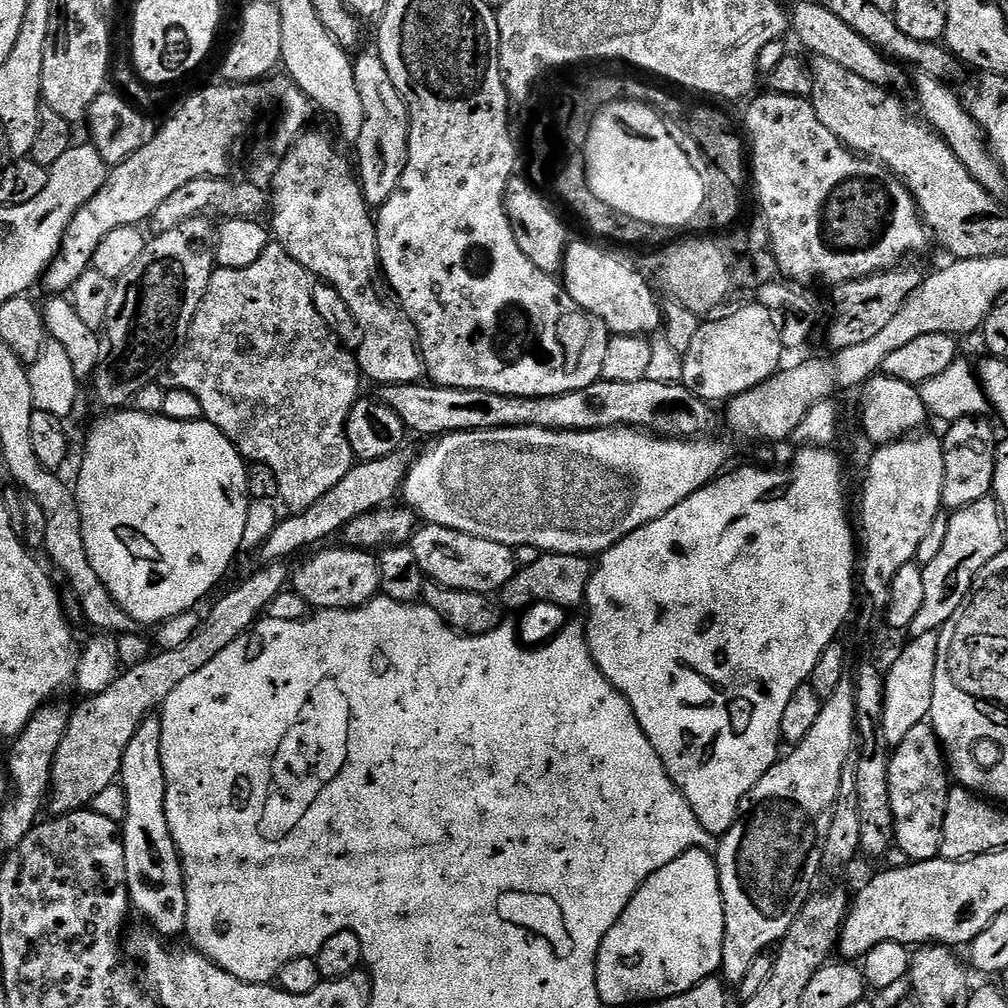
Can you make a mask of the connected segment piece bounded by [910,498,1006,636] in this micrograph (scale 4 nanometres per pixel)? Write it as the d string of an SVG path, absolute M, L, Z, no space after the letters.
M995 499L979 500L965 508L957 508L948 516L946 542L934 562L923 565L926 582L926 599L918 610L910 629L912 636L931 632L939 633L945 622L962 606L965 596L972 589L976 576L995 556L1005 551L1005 517L1000 515L1000 505Z

